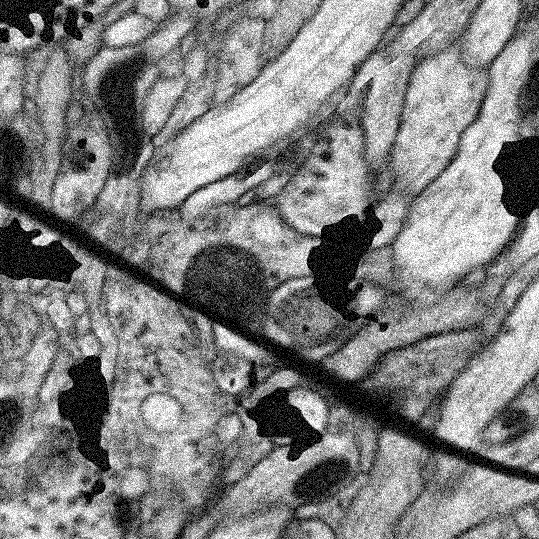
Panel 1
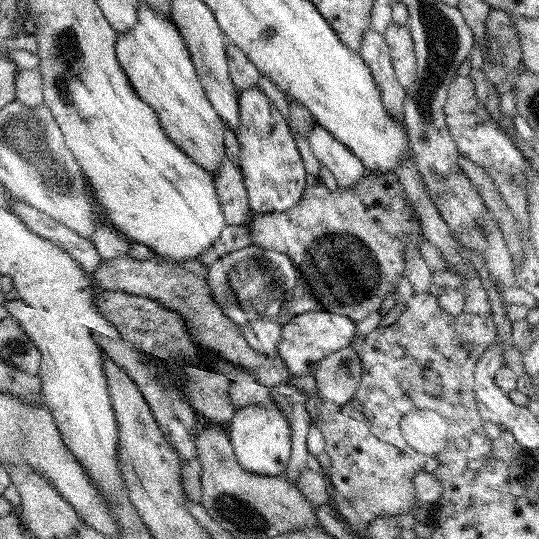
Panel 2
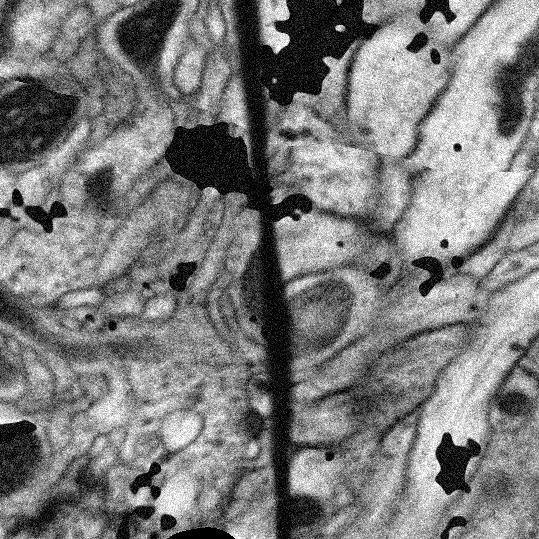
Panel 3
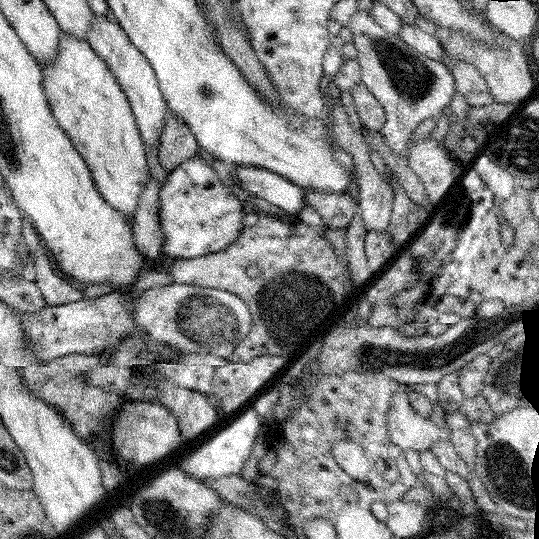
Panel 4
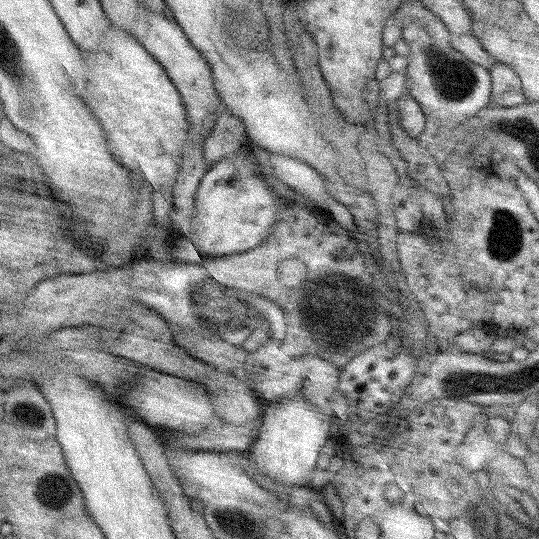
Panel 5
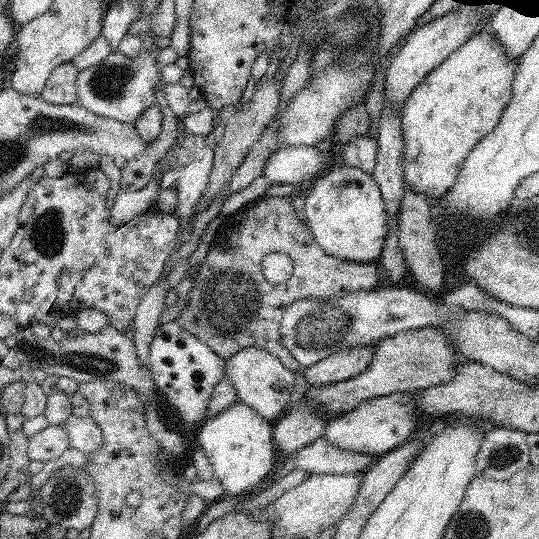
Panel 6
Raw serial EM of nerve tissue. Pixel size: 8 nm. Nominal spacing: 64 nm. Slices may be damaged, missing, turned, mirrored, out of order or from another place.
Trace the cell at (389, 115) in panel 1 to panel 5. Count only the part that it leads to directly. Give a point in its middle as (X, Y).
(163, 39)

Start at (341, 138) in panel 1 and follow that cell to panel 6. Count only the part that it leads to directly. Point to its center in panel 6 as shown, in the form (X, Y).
(342, 210)

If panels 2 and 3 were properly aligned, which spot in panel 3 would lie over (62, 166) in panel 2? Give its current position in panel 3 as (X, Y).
(536, 193)

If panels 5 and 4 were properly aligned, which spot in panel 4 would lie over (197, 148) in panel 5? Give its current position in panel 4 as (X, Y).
(151, 161)

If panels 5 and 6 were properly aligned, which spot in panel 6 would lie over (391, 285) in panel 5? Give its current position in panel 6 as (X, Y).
(177, 271)

